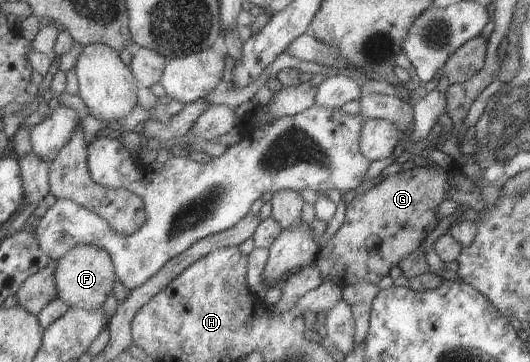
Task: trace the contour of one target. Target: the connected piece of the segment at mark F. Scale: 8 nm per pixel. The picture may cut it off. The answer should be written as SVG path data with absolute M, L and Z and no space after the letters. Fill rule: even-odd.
M74 245L68 253L64 253L55 261L54 283L56 295L69 308L92 311L104 303L104 299L112 293L112 285L116 275L111 257L103 249L91 245Z

